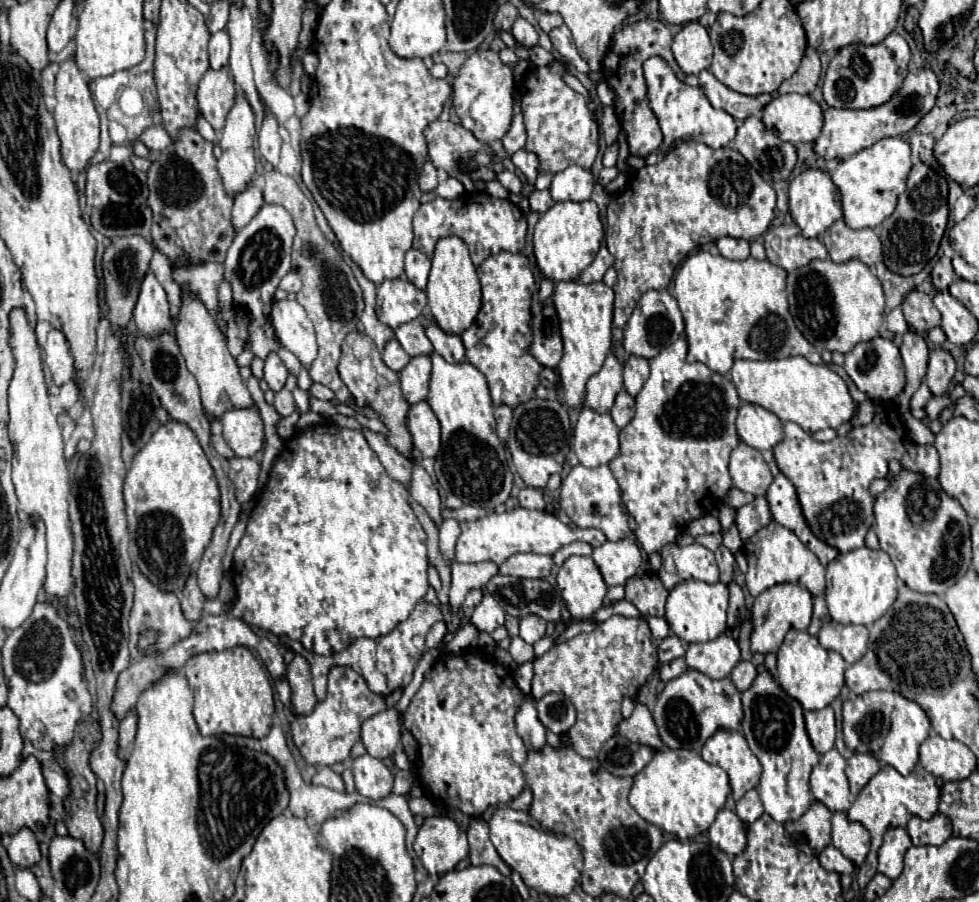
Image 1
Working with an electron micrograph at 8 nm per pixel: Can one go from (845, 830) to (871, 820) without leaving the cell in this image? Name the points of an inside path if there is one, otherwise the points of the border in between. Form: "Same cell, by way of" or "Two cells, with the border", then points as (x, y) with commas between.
Two cells, with the border (846, 812), (849, 821), (860, 823), (870, 833), (869, 854), (863, 865), (857, 869)

